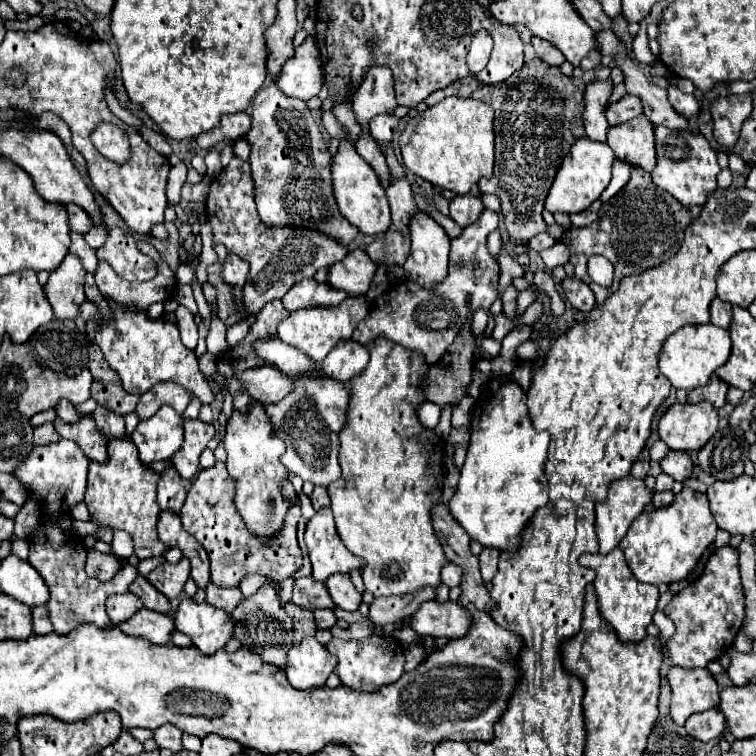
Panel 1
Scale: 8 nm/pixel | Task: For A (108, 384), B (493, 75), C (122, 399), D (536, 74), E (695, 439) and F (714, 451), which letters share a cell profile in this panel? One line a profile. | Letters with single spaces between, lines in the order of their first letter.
A C
B
D
E
F

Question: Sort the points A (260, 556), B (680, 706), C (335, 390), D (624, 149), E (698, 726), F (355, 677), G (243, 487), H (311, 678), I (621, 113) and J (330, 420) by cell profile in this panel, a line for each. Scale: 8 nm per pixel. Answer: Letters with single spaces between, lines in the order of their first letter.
A
B
C J
D
E
F
G
H
I

